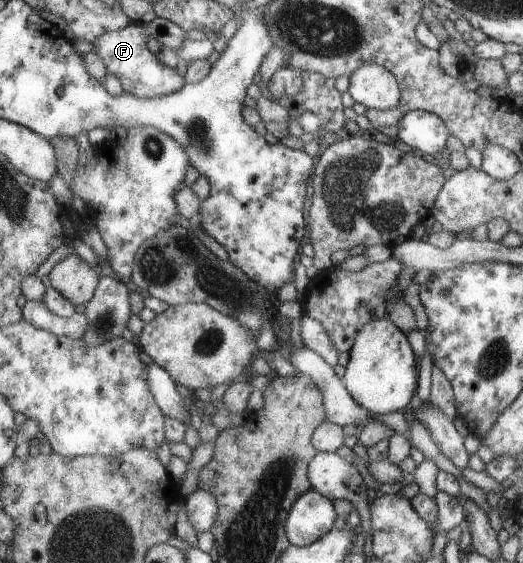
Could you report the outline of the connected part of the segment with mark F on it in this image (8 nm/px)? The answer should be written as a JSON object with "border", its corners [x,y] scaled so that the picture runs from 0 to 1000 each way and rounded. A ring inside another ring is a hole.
{"border":[[[250,41],[235,52],[205,55],[189,62],[176,75],[182,85],[174,92],[197,107],[203,126],[231,146],[239,165],[275,176],[338,163],[356,149],[352,137],[344,135],[337,123],[312,114],[283,87],[283,64],[273,43]]]}

